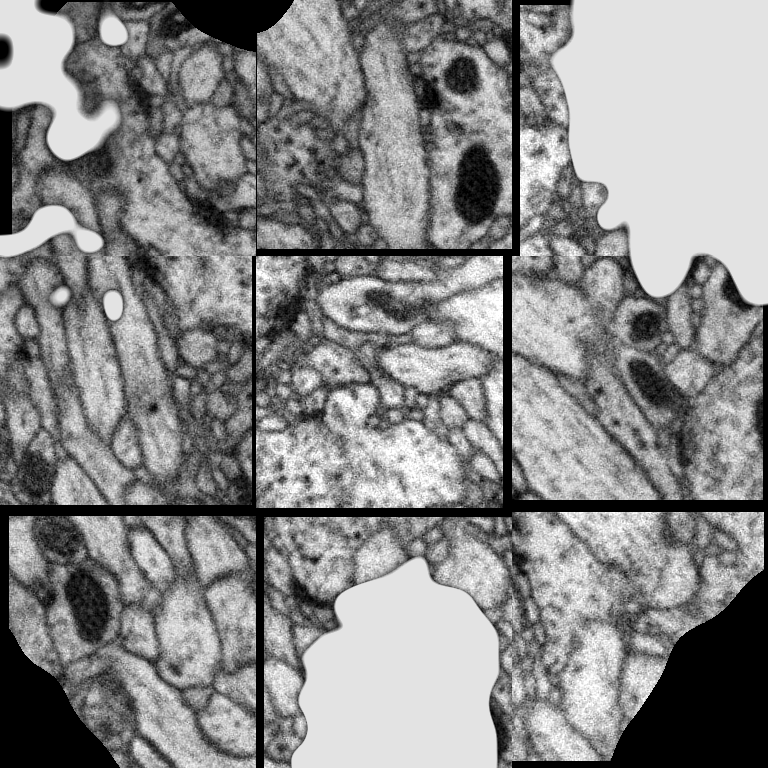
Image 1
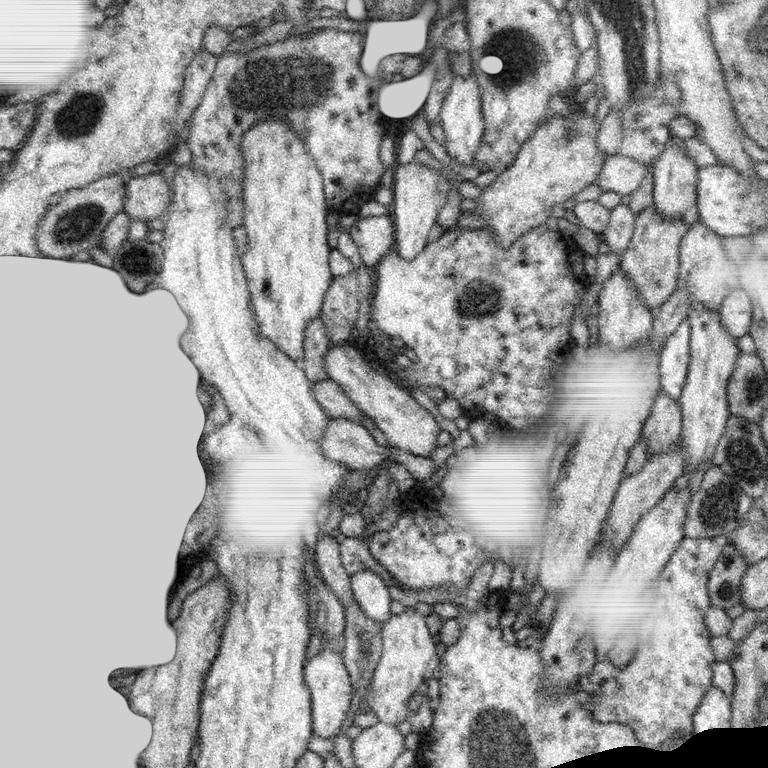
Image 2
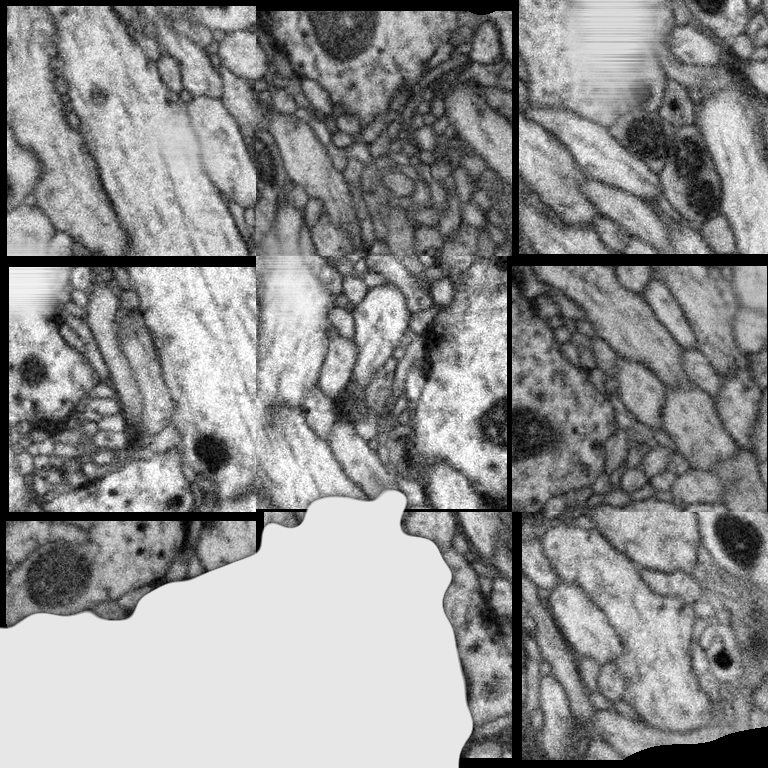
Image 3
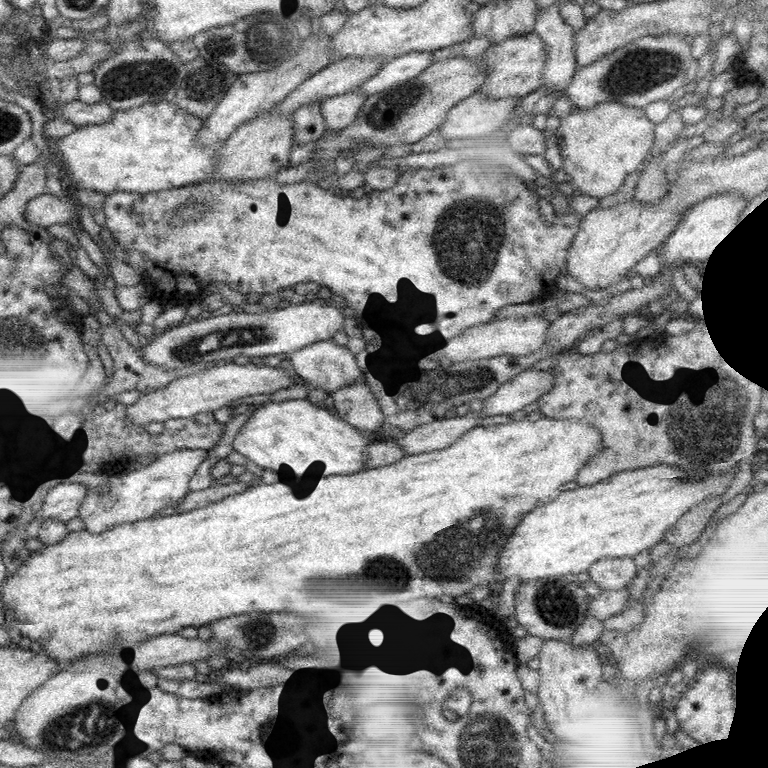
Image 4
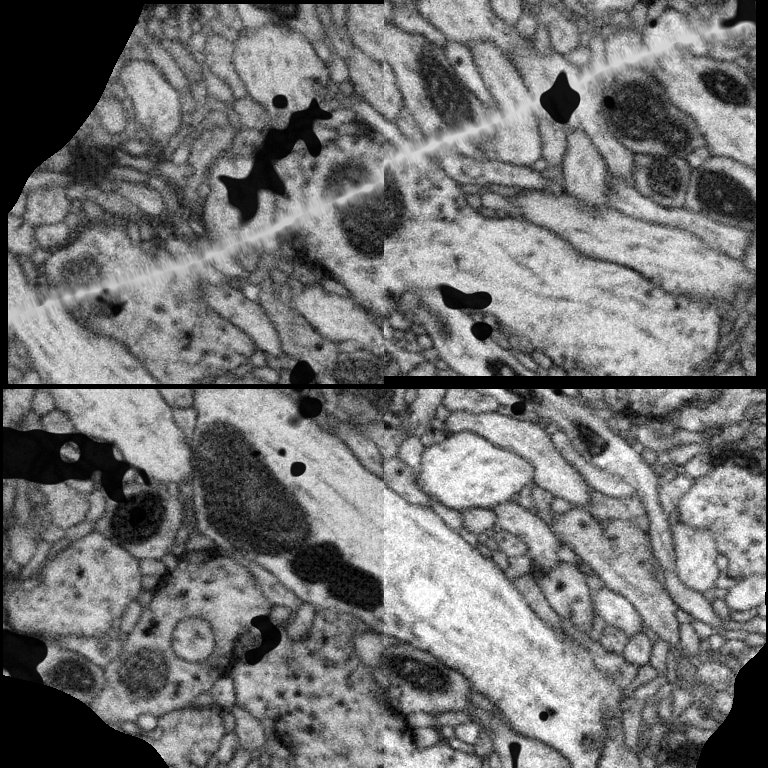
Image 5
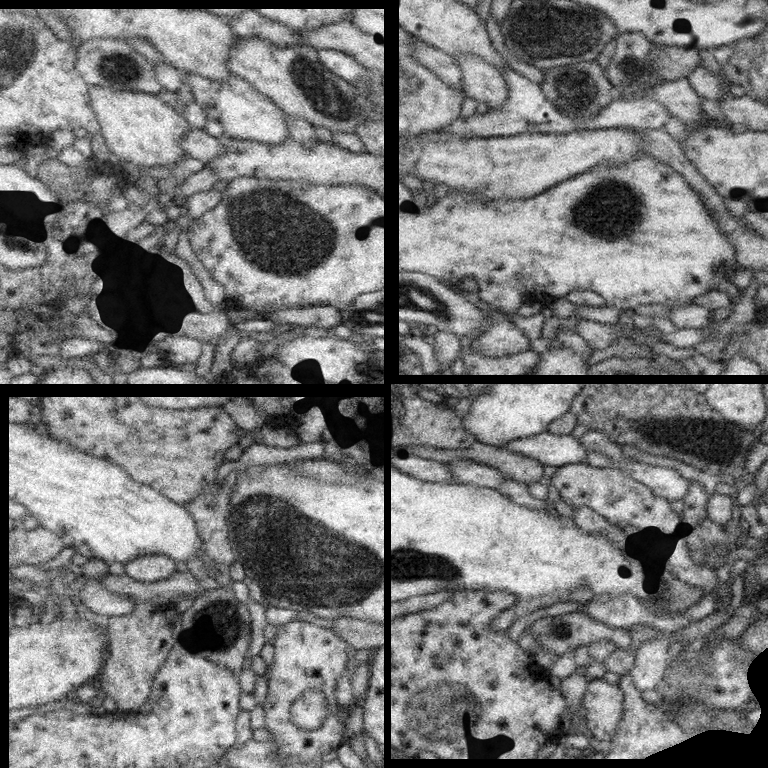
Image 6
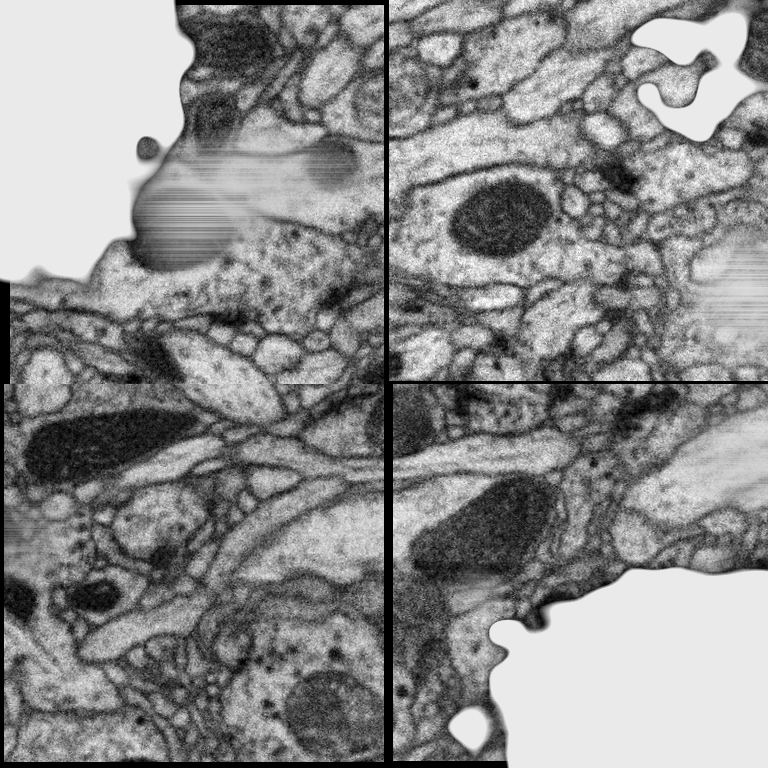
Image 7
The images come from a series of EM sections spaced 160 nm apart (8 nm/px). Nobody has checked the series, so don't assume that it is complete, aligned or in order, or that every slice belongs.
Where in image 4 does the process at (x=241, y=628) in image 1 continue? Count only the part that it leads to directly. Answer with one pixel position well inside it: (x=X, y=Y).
(x=515, y=66)

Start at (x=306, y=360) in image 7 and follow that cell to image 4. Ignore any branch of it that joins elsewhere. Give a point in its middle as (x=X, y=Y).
(x=209, y=390)

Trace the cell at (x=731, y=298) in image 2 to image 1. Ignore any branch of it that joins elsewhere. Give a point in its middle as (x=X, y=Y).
(x=137, y=634)

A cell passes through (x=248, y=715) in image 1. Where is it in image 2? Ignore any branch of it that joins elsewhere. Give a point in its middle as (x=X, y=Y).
(x=729, y=207)

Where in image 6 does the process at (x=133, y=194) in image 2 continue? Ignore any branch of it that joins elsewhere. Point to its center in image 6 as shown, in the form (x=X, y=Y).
(x=158, y=567)

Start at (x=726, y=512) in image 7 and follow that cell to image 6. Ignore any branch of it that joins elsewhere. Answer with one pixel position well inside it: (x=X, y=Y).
(x=18, y=547)

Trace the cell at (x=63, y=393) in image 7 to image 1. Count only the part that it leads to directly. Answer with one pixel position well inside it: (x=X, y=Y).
(x=201, y=73)

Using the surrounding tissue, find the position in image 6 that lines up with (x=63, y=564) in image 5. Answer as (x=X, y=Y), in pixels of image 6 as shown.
(x=161, y=692)

